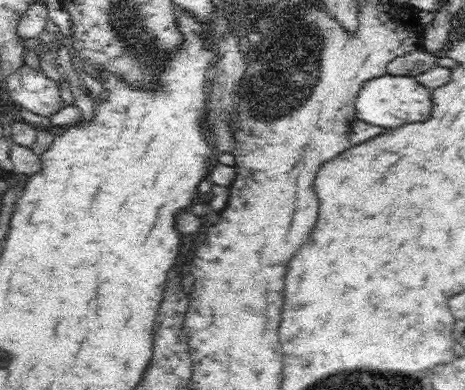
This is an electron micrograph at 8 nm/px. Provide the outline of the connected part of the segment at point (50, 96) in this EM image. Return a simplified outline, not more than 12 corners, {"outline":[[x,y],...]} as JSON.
{"outline":[[22,62],[6,76],[14,104],[42,117],[60,109],[58,83]]}

